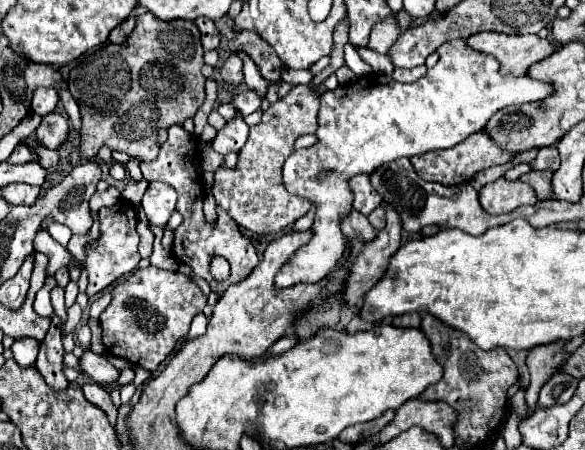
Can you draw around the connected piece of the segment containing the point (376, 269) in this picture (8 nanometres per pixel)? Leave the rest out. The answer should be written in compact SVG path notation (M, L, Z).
M386 206L386 218L386 228L380 230L374 242L368 242L352 260L350 278L346 278L346 294L342 294L348 308L358 304L362 296L378 282L378 278L382 278L390 256L400 248L400 216L390 206Z

